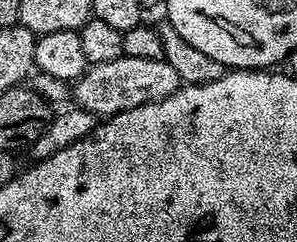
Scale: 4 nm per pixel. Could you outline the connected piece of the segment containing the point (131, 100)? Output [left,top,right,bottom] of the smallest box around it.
[74,55,181,118]

